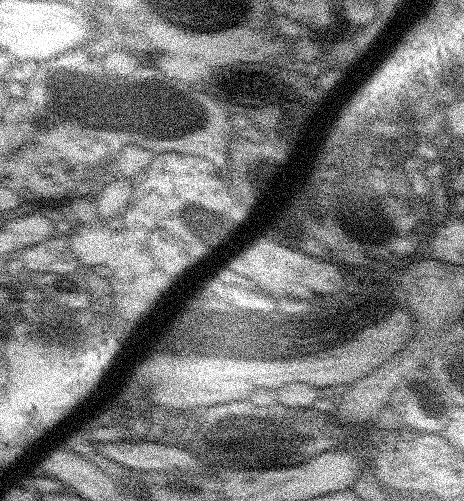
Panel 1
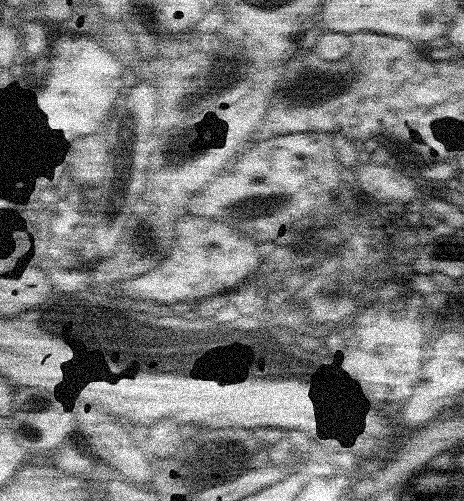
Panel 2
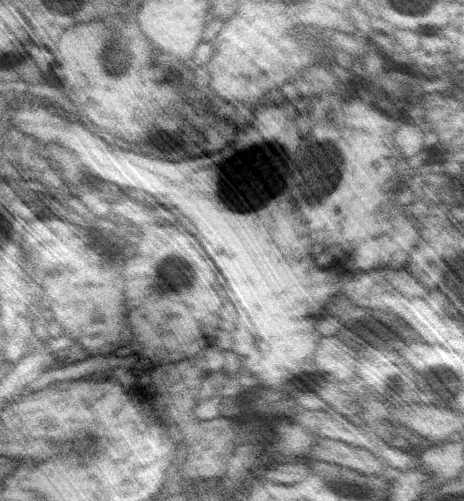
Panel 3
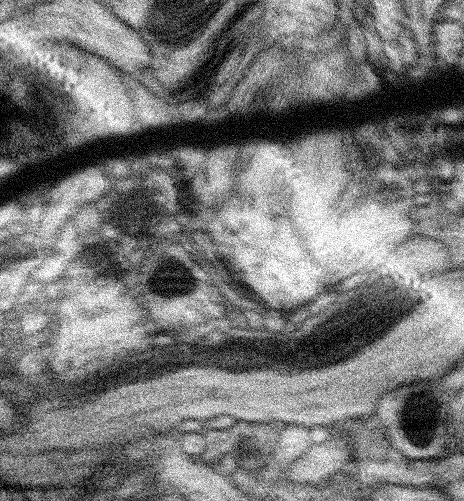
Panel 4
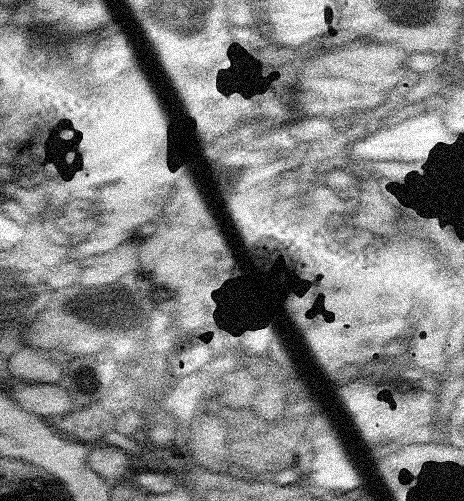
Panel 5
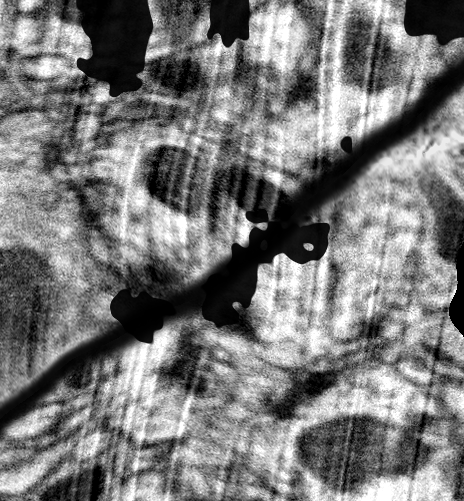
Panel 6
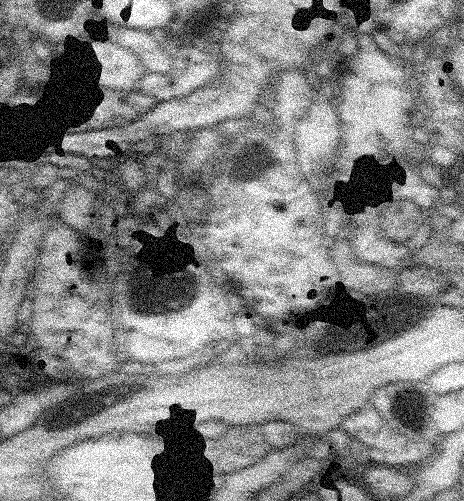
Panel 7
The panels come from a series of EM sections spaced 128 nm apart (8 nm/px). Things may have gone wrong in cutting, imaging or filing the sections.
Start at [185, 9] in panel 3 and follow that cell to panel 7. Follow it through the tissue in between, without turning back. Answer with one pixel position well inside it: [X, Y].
[139, 4]

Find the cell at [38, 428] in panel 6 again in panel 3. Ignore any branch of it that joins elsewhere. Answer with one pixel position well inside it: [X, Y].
[435, 424]

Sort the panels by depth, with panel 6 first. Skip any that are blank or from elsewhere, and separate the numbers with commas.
6, 3, 5, 7, 4, 2, 1

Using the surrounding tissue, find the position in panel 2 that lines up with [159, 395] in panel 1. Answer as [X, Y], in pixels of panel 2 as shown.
[287, 411]

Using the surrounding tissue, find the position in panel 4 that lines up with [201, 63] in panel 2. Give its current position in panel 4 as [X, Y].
[280, 42]

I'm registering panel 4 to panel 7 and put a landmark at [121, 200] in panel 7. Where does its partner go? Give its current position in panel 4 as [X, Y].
[125, 189]

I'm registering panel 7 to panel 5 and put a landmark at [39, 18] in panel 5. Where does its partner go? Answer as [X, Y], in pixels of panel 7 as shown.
[444, 36]

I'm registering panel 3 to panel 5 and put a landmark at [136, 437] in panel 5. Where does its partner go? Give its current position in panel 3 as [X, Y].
[334, 437]

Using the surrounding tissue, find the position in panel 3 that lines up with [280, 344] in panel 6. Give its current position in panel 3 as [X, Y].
[175, 341]

